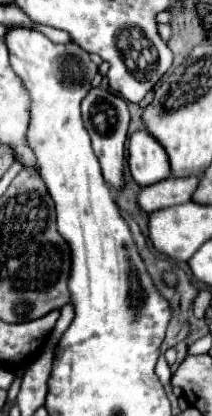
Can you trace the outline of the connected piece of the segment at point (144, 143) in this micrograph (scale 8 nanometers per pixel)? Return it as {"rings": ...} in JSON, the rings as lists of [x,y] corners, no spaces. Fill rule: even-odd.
{"rings":[[[139,130],[129,138],[129,168],[139,186],[151,186],[171,176],[165,148],[147,130]]]}

